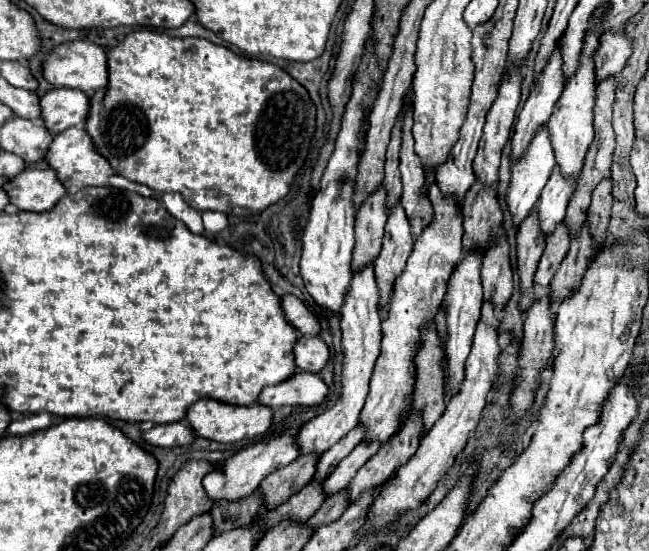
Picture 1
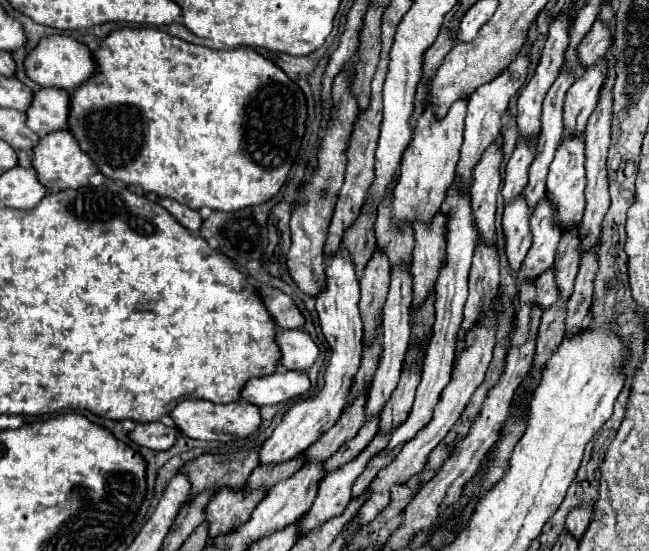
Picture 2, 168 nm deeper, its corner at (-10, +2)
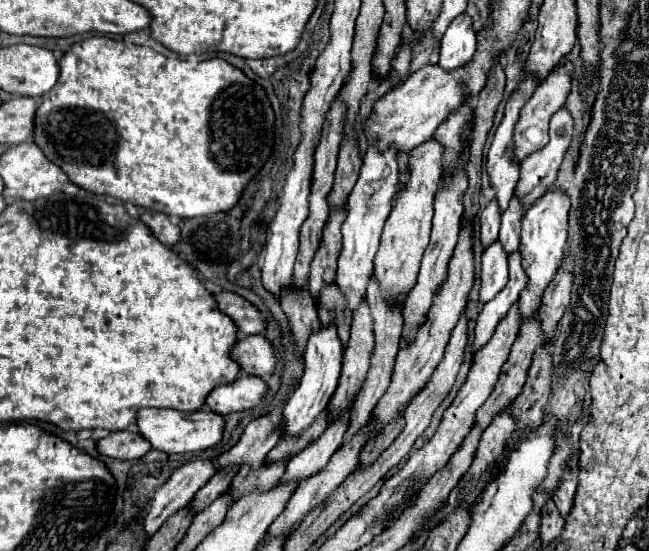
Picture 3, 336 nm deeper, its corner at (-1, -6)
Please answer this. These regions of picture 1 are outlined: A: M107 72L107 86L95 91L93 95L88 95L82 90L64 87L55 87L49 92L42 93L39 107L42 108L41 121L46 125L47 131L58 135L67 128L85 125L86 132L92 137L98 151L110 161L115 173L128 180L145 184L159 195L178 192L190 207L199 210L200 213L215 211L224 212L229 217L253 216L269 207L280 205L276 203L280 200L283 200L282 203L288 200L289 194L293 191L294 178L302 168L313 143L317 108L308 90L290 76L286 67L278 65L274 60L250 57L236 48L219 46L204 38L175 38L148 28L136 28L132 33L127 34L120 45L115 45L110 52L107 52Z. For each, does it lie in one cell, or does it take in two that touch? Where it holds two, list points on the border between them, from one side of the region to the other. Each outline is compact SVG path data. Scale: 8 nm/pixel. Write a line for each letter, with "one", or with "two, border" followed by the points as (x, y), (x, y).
A: two, border (91, 95), (89, 97), (89, 111), (85, 124)

